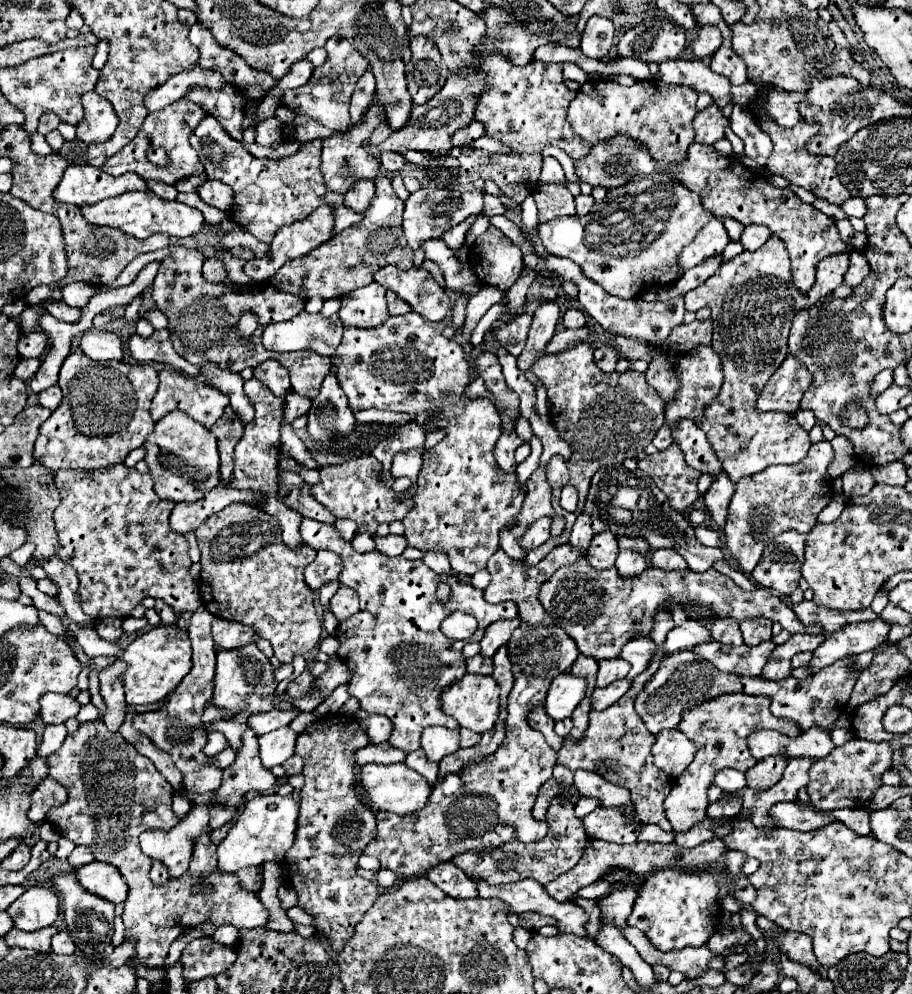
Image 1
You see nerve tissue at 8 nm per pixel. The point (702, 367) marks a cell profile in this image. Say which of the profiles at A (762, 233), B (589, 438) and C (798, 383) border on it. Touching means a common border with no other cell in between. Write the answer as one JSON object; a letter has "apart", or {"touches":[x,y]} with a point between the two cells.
{"A":"apart","B":{"touches":[661,424]},"C":"apart"}

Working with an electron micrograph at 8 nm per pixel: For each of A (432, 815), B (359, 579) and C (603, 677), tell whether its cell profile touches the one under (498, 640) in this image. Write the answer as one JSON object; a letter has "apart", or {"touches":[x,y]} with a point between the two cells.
{"A":{"touches":[514,629]},"B":{"touches":[496,621]},"C":"apart"}

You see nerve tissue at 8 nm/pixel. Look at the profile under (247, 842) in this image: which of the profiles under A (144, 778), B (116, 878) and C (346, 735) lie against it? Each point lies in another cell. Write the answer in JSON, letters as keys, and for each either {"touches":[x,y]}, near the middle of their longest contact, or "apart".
{"A":{"touches":[226,872]},"B":"apart","C":{"touches":[295,829]}}

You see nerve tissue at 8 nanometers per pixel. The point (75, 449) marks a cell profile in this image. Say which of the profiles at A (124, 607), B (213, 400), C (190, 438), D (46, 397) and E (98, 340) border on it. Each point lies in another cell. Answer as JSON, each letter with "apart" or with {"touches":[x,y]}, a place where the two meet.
{"A":{"touches":[88,469]},"B":{"touches":[153,398]},"C":{"touches":[149,435]},"D":{"touches":[62,396]},"E":{"touches":[97,360]}}

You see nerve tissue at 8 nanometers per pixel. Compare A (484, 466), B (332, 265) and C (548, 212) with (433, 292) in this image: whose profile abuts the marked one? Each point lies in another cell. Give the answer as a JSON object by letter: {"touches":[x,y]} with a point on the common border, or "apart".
{"A":{"touches":[424,317]},"B":{"touches":[389,264]},"C":"apart"}

